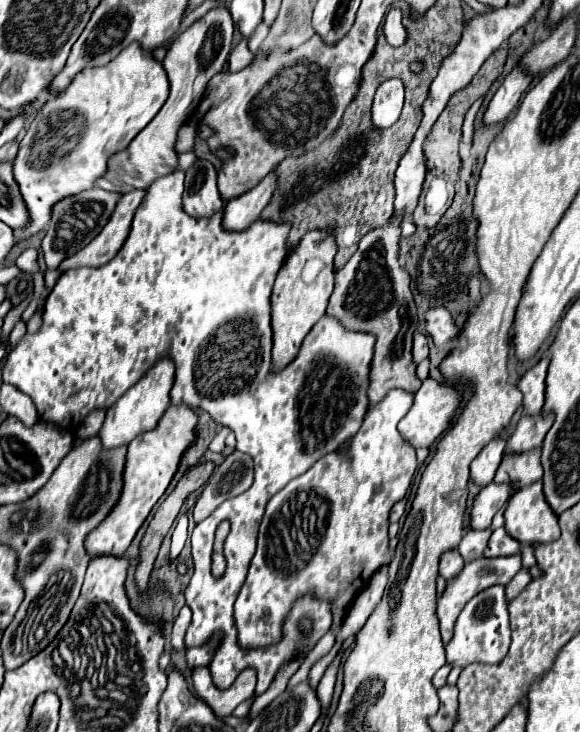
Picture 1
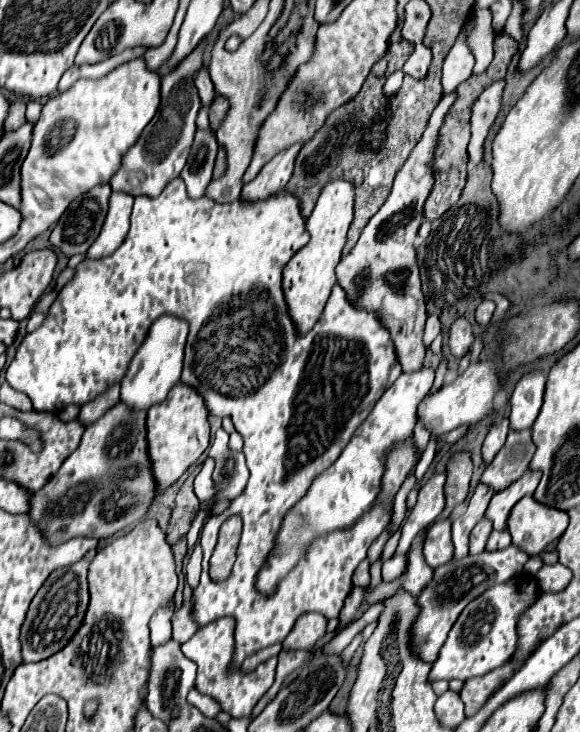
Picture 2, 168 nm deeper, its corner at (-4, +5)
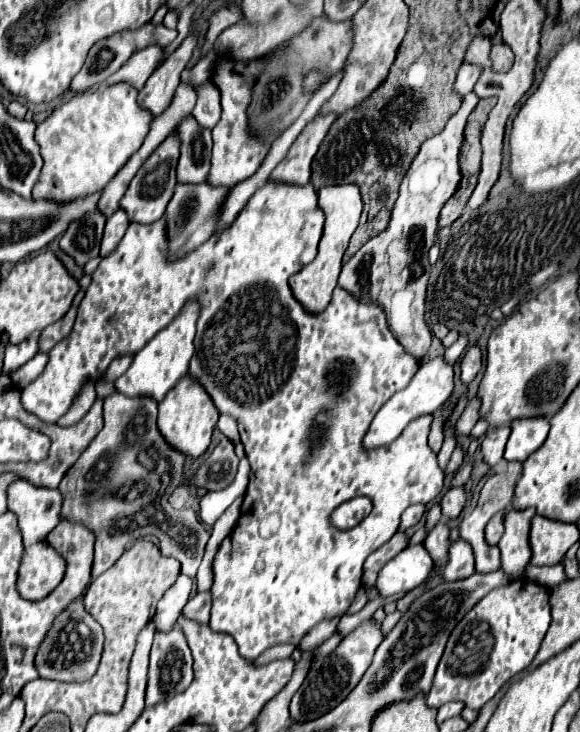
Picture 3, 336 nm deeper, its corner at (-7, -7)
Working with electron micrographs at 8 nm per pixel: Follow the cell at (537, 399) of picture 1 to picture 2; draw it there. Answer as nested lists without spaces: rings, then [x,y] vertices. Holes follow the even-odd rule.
[[[542,372],[526,374],[510,398],[510,430],[526,430],[534,424],[544,396],[546,376]]]

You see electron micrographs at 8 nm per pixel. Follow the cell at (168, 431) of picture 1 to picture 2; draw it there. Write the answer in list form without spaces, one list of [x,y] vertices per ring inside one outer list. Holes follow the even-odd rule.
[[[176,384],[172,392],[168,392],[168,400],[164,404],[156,404],[148,410],[148,452],[152,460],[152,472],[158,482],[158,492],[164,492],[170,484],[174,484],[190,464],[194,464],[200,454],[210,444],[210,426],[208,426],[208,408],[204,398],[188,384]]]

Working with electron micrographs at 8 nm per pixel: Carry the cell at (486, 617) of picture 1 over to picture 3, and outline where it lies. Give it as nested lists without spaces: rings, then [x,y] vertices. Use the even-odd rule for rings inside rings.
[[[513,580],[503,588],[491,590],[451,632],[427,694],[427,704],[439,708],[445,702],[461,700],[465,706],[479,710],[511,676],[531,664],[549,624],[549,588],[531,580]]]

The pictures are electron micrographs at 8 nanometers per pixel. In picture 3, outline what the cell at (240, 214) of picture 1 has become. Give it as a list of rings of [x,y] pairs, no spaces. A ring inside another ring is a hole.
[[[325,114],[325,116],[317,116],[313,122],[309,122],[303,128],[303,132],[297,136],[293,146],[289,148],[285,160],[271,172],[269,180],[305,186],[311,176],[311,160],[317,154],[317,148],[323,142],[333,120],[335,120],[335,114]]]

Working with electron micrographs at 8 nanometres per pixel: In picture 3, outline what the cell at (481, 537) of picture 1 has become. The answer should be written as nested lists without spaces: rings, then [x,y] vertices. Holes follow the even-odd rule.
[[[499,512],[497,516],[493,516],[485,528],[485,542],[491,544],[491,546],[497,546],[501,536],[503,536],[503,522],[501,522],[501,516],[503,512]]]

